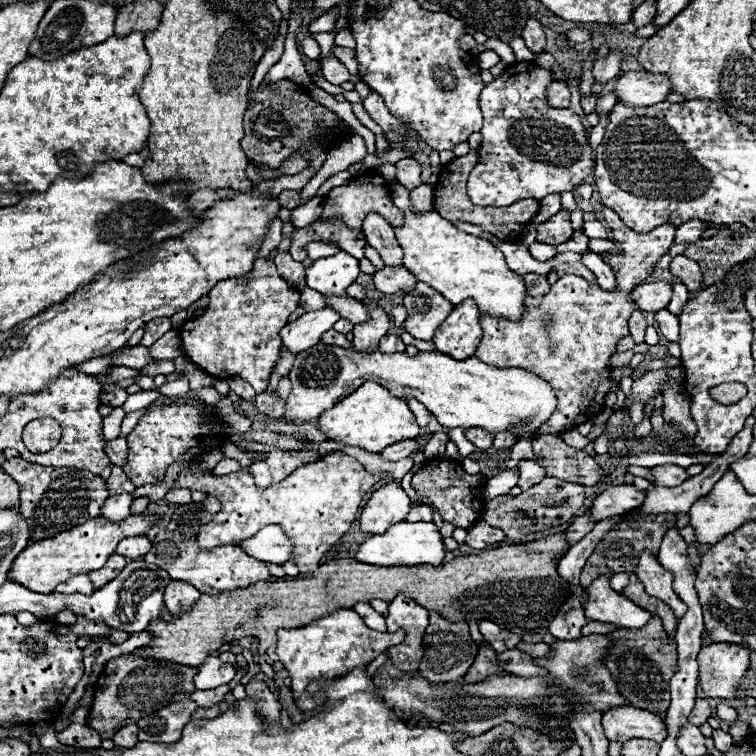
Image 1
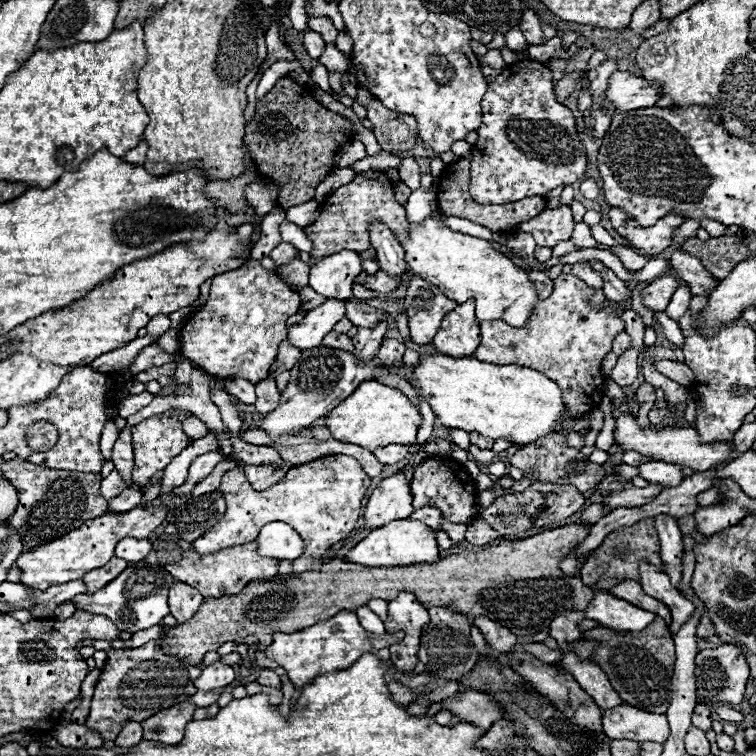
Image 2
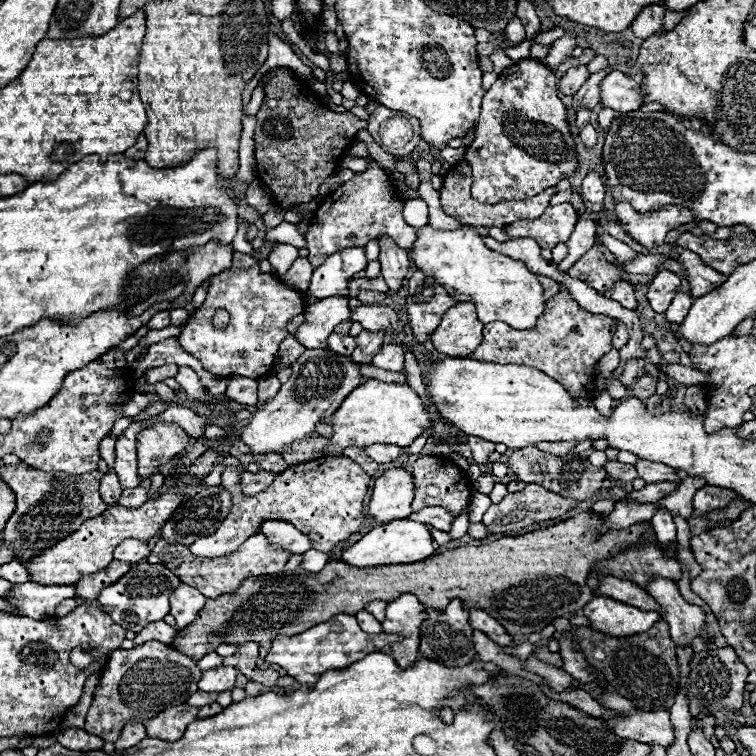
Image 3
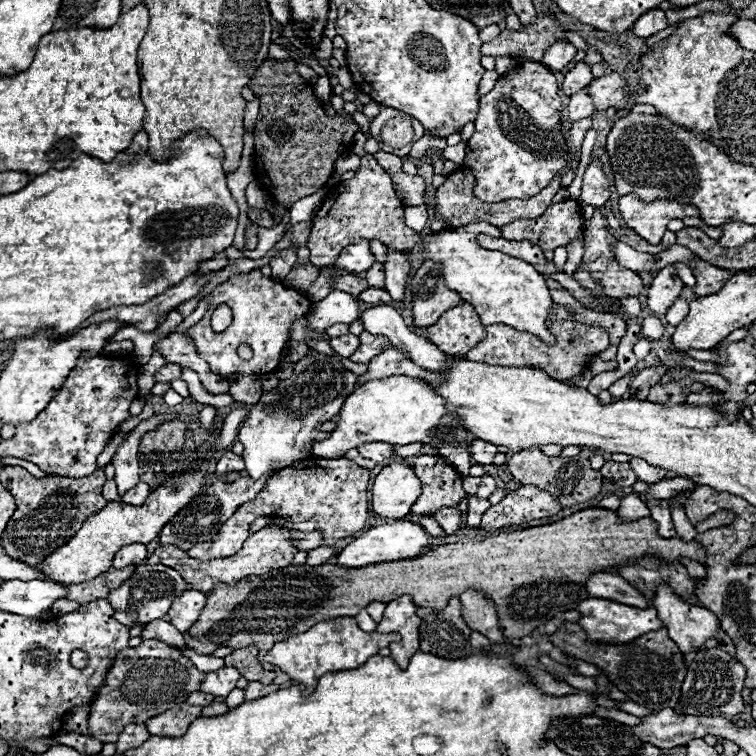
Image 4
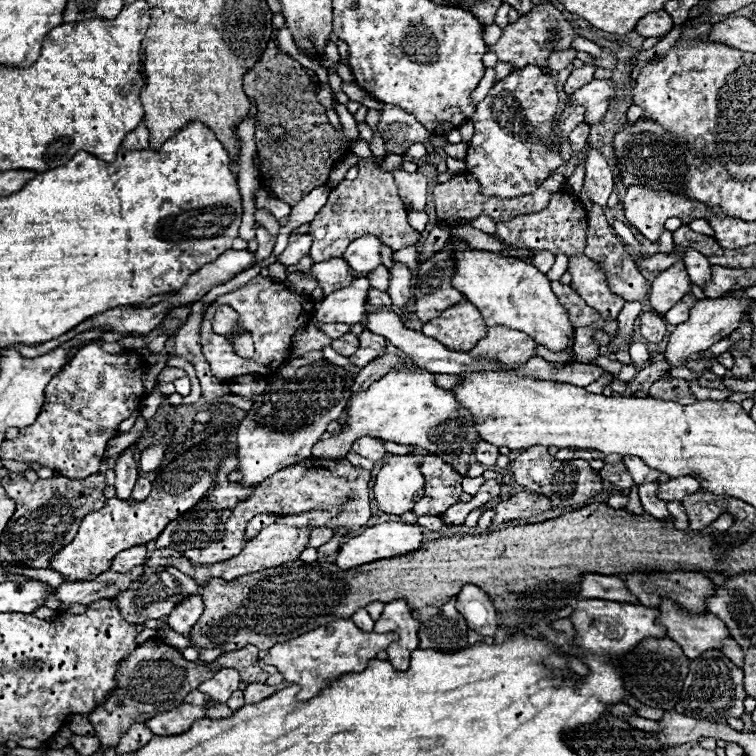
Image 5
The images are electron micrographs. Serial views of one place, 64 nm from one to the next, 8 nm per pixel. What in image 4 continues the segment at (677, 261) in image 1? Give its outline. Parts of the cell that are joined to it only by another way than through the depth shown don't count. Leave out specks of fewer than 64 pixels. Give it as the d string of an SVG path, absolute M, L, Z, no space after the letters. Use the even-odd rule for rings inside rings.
M696 260L694 262L694 276L696 276L696 296L706 296L706 294L716 294L724 288L724 284L728 282L728 278L732 278L738 272L730 272L730 270L722 270L716 266L710 266L704 260Z

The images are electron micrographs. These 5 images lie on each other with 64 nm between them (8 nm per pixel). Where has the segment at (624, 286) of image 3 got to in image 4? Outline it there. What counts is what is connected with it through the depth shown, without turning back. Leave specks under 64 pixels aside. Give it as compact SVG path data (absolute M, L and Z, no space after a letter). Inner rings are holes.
M622 298L620 300L620 310L624 312L624 316L622 316L622 320L630 320L630 318L636 318L636 316L640 316L640 310L642 310L642 306L640 306L640 300L638 298Z

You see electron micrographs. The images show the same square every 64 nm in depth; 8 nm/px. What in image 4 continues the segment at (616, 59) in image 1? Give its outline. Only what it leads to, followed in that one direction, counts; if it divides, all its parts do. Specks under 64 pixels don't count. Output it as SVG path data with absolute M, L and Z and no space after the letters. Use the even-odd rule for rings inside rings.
M580 90L578 94L574 94L572 98L570 98L570 102L568 102L568 108L566 108L566 120L570 122L570 124L574 124L576 120L580 120L580 118L590 118L592 114L594 114L594 104L590 102L590 98L588 98L588 94L584 92L584 90Z

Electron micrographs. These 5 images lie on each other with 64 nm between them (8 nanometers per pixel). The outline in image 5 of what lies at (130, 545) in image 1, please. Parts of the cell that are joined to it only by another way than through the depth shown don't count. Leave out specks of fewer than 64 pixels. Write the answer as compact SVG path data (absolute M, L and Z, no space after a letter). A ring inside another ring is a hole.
M132 546L124 552L120 552L114 560L112 560L112 570L116 572L128 572L134 566L142 566L146 560L146 548L144 546Z

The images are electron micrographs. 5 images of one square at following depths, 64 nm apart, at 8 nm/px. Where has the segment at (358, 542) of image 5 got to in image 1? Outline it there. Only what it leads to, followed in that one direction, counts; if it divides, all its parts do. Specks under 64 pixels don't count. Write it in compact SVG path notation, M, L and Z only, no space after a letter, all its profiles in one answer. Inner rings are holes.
M396 522L384 534L372 534L366 542L358 548L354 560L374 566L414 566L414 564L432 564L440 566L444 560L446 548L442 544L442 536L438 528L430 522Z

